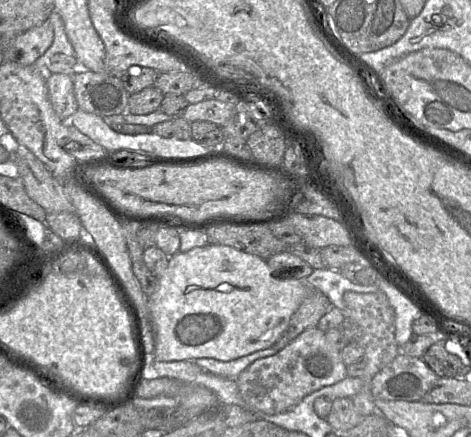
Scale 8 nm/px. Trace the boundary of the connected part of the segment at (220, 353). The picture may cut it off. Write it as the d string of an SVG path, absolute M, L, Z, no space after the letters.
M206 244L194 247L187 252L177 252L170 256L169 264L161 277L157 277L157 290L149 296L149 311L152 316L154 331L154 359L155 361L178 361L192 358L213 358L220 361L230 361L255 351L271 347L288 327L291 316L298 309L302 301L308 296L307 278L279 278L273 275L266 259L227 245Z

